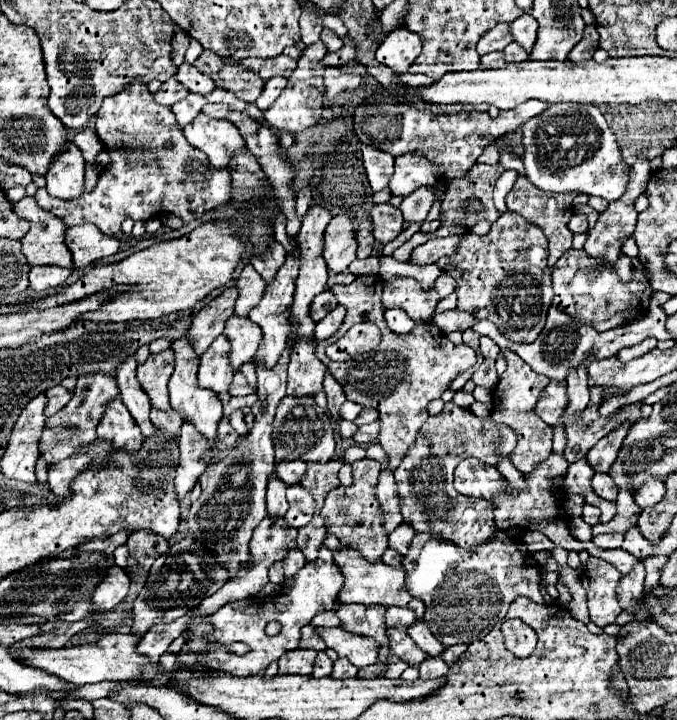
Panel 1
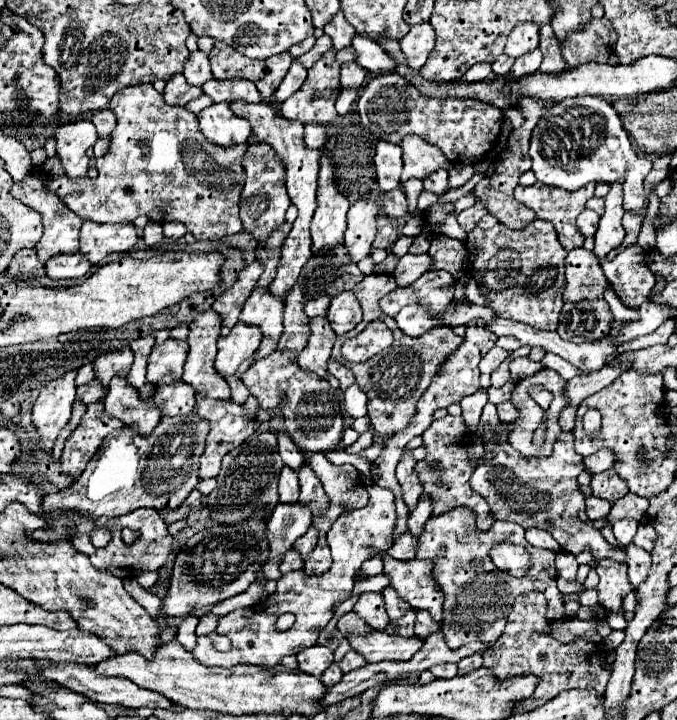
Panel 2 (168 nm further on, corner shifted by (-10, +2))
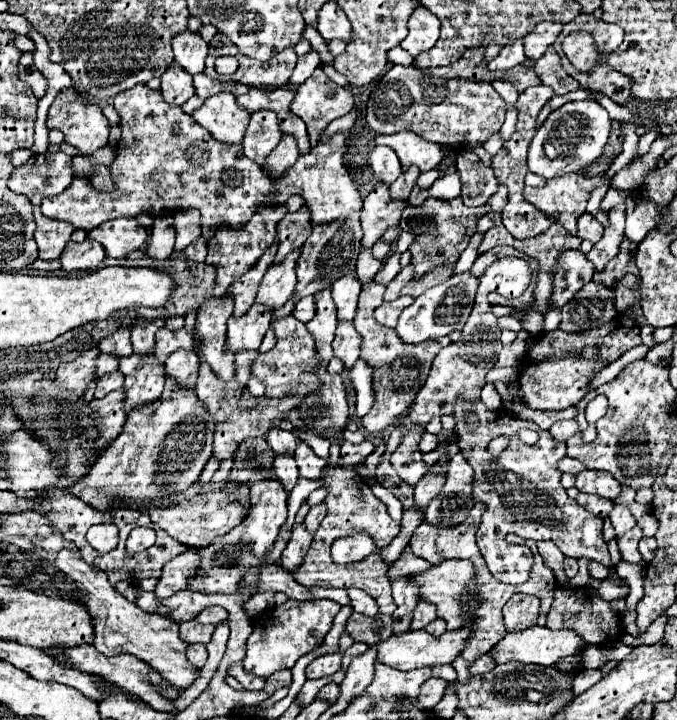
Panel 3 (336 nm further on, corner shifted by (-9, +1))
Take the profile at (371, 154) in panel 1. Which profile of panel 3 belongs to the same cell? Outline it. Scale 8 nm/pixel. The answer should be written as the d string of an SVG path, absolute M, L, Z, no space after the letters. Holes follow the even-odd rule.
M376 146L372 150L372 160L370 160L370 166L376 174L376 178L382 182L382 184L392 184L394 178L398 178L402 174L400 170L400 160L396 156L396 152L388 146Z

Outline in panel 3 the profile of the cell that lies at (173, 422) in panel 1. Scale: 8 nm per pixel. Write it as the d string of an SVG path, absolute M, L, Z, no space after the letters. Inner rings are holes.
M178 350L174 354L168 356L168 360L164 362L166 366L166 376L170 380L174 380L180 388L194 388L196 386L196 378L198 378L198 356L192 352L186 352L186 350Z

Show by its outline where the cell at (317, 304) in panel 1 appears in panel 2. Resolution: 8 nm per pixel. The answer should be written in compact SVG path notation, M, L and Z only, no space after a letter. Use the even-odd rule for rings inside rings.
M327 295L307 301L307 303L305 303L305 315L307 315L307 317L319 317L319 315L325 315L327 309L329 309L329 301L331 301L331 297L327 297Z

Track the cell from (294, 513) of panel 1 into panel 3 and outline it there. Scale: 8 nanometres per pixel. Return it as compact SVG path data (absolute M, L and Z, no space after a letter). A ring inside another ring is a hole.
M298 442L294 460L298 464L300 476L302 478L310 478L310 480L318 480L322 466L326 466L326 462L320 456L316 456L314 450L306 442Z

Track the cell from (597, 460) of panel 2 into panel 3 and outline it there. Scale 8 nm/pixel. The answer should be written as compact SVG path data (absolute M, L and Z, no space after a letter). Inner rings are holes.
M566 456L566 458L562 458L562 462L560 462L560 470L562 470L562 472L570 472L570 474L578 474L578 472L586 470L586 464L578 462L576 458Z

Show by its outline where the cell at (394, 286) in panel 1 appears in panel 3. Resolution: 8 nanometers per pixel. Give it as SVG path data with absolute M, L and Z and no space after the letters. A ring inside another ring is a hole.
M400 296L400 298L392 300L392 302L384 302L382 306L376 308L374 318L376 318L378 324L388 326L388 328L394 328L394 326L396 326L396 320L398 320L398 316L400 316L400 312L402 312L402 308L410 306L412 302L414 302L412 296Z

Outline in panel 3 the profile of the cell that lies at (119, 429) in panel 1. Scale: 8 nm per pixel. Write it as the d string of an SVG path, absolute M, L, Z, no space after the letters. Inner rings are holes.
M132 354L130 358L120 360L120 372L124 374L124 410L130 412L138 406L152 404L160 398L164 390L164 366L158 366L154 362L154 356L148 354L146 358L138 358L138 354Z

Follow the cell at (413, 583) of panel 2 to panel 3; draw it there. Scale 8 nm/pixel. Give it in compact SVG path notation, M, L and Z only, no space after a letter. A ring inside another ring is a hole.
M444 560L440 564L434 564L432 568L416 574L416 576L410 576L410 580L420 588L420 598L424 598L426 602L436 606L436 614L438 614L438 618L446 620L448 630L458 630L474 614L474 608L466 612L458 604L464 588L474 588L472 586L472 576L474 576L472 562L466 562L466 560Z

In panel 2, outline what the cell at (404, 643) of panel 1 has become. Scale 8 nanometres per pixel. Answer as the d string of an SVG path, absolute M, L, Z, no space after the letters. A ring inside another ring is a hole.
M411 609L411 611L405 613L403 617L399 617L399 619L395 619L395 621L389 621L387 633L389 633L389 635L401 635L401 637L413 637L413 635L415 635L415 633L413 633L415 613L417 613L417 611Z

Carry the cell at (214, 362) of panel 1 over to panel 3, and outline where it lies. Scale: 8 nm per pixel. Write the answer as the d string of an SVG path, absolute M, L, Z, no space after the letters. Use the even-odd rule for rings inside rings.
M250 306L250 310L242 318L228 320L228 336L226 336L226 352L250 352L258 350L266 330L270 328L270 316L262 306Z

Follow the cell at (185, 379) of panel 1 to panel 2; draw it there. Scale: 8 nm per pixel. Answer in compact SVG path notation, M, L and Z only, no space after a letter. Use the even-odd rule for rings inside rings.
M209 309L195 317L195 321L189 323L189 355L185 361L185 373L183 381L189 383L197 393L205 393L213 399L227 399L229 397L229 385L219 373L215 371L215 355L217 355L217 339L221 331L219 315Z

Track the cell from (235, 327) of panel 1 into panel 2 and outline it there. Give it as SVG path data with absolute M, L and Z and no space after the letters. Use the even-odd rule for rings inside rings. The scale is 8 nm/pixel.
M255 287L243 305L239 321L257 325L263 335L279 339L283 333L283 301L275 299L267 287Z

